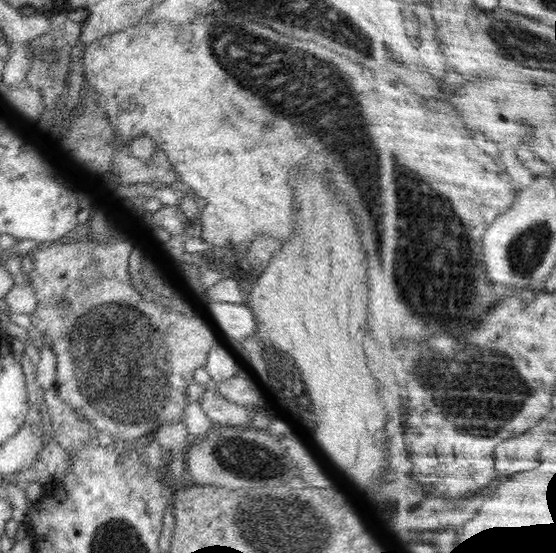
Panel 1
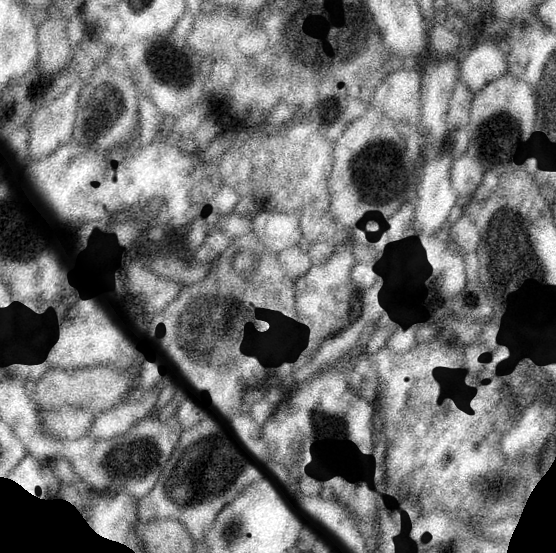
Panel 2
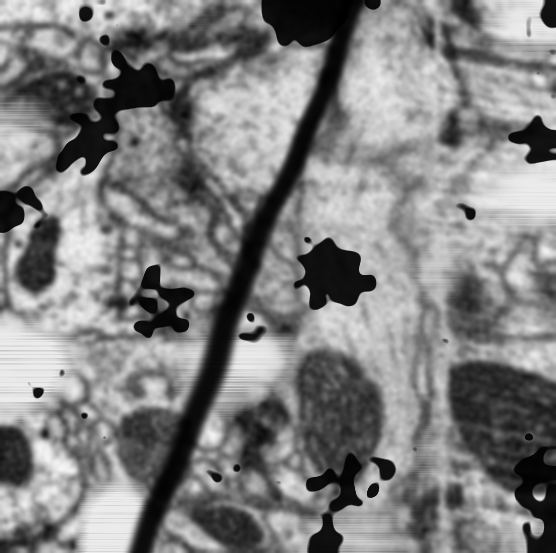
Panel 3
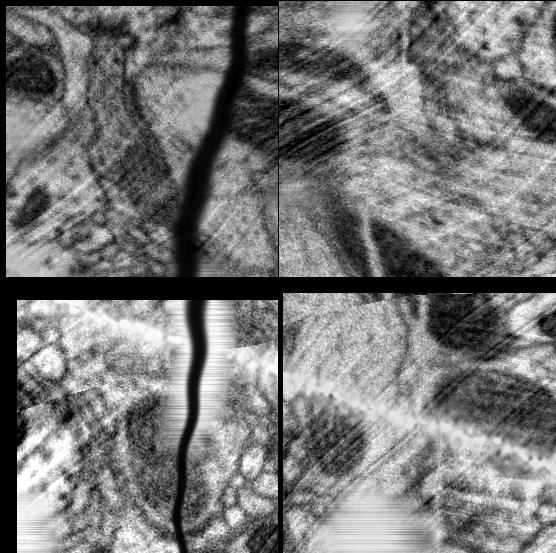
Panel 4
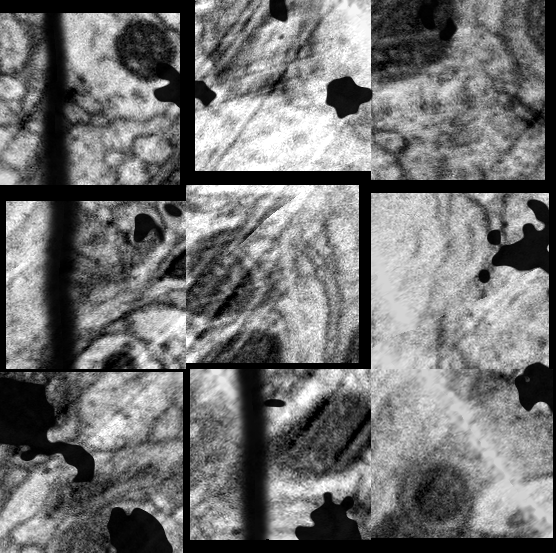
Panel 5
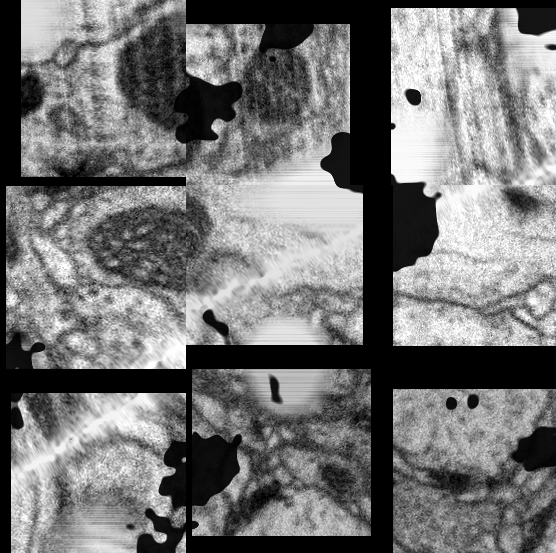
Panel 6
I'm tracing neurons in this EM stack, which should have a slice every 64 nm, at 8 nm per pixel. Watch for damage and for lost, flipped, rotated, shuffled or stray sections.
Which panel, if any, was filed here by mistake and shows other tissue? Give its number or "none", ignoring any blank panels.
2

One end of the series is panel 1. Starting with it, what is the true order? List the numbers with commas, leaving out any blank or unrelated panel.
1, 4, 3, 6, 5

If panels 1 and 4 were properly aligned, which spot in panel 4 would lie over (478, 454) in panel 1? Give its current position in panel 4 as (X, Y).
(524, 495)

